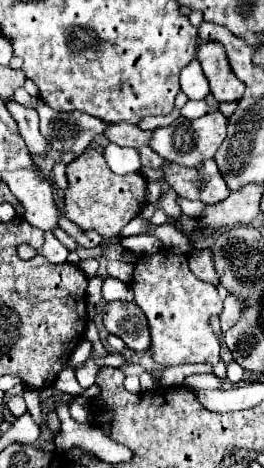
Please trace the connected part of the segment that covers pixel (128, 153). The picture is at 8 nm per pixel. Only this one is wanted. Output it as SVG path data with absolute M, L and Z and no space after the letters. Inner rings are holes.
M109 144L105 150L105 160L109 164L109 168L115 174L127 174L127 172L137 172L141 168L141 160L139 160L139 152L133 148L121 148L117 144Z

